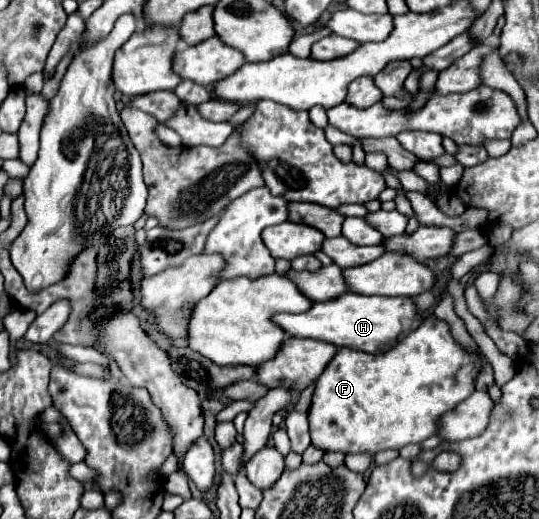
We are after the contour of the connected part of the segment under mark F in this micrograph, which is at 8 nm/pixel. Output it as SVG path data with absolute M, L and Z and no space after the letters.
M425 318L423 324L411 332L409 336L405 336L395 348L387 350L387 352L377 352L377 354L367 354L367 352L357 352L353 348L339 348L337 356L329 362L329 366L325 368L325 372L319 376L317 384L315 384L315 392L313 392L313 402L311 402L311 408L309 408L309 434L311 434L311 444L323 452L343 452L343 454L361 454L361 452L367 452L371 456L375 456L377 452L381 450L401 450L403 446L407 444L419 444L423 442L425 438L433 436L437 432L437 418L443 414L455 408L455 406L468 398L475 391L475 378L479 374L483 366L483 358L477 356L477 354L471 354L471 352L465 352L451 336L449 332L449 324L445 320L439 320L439 318Z

